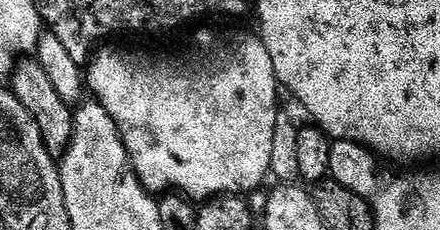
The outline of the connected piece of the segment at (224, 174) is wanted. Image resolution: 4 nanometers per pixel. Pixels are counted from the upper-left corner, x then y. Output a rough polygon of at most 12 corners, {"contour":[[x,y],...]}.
{"contour":[[257,34],[84,78],[147,191],[242,195],[274,159]]}

